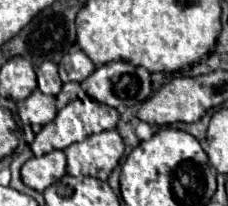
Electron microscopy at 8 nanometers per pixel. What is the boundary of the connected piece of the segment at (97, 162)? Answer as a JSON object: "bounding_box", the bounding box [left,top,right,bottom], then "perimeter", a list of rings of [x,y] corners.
{"bounding_box":[64,130,124,180],"perimeter":[[[108,130],[92,134],[86,140],[68,146],[64,154],[68,158],[70,176],[84,174],[106,180],[124,154],[124,142],[118,130]]]}

